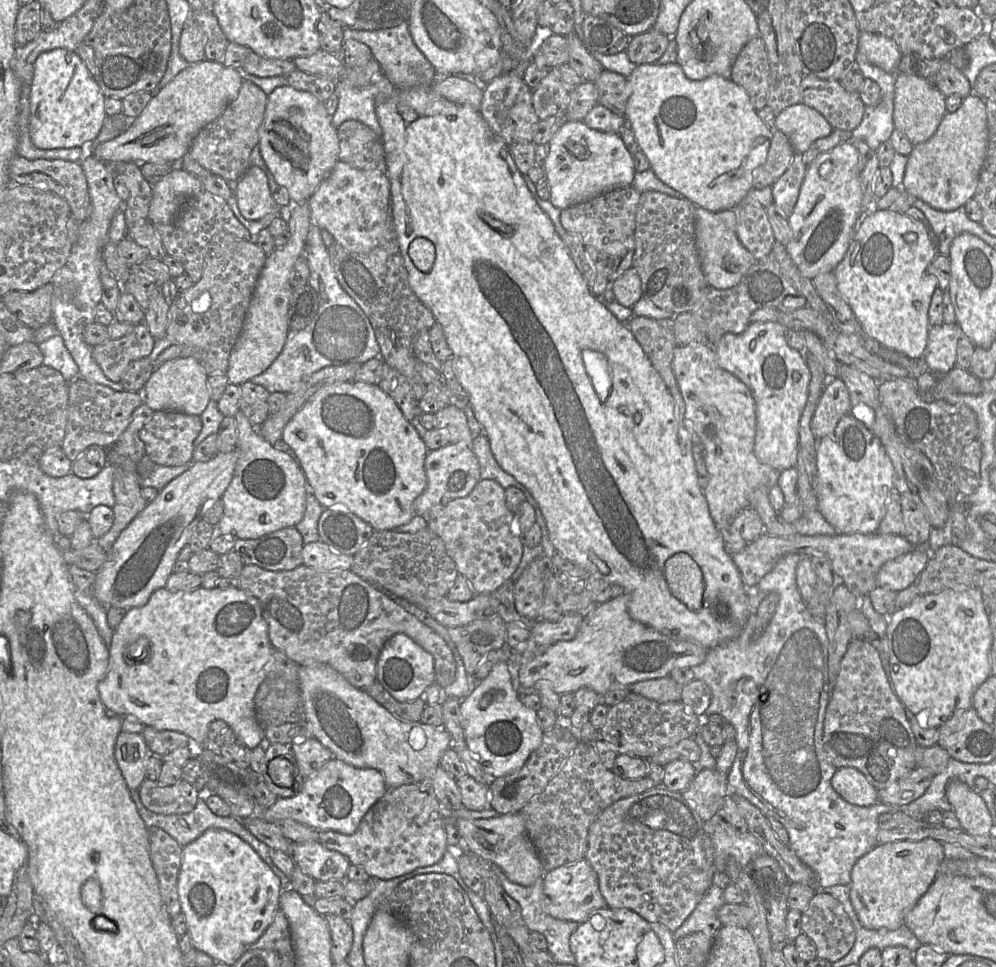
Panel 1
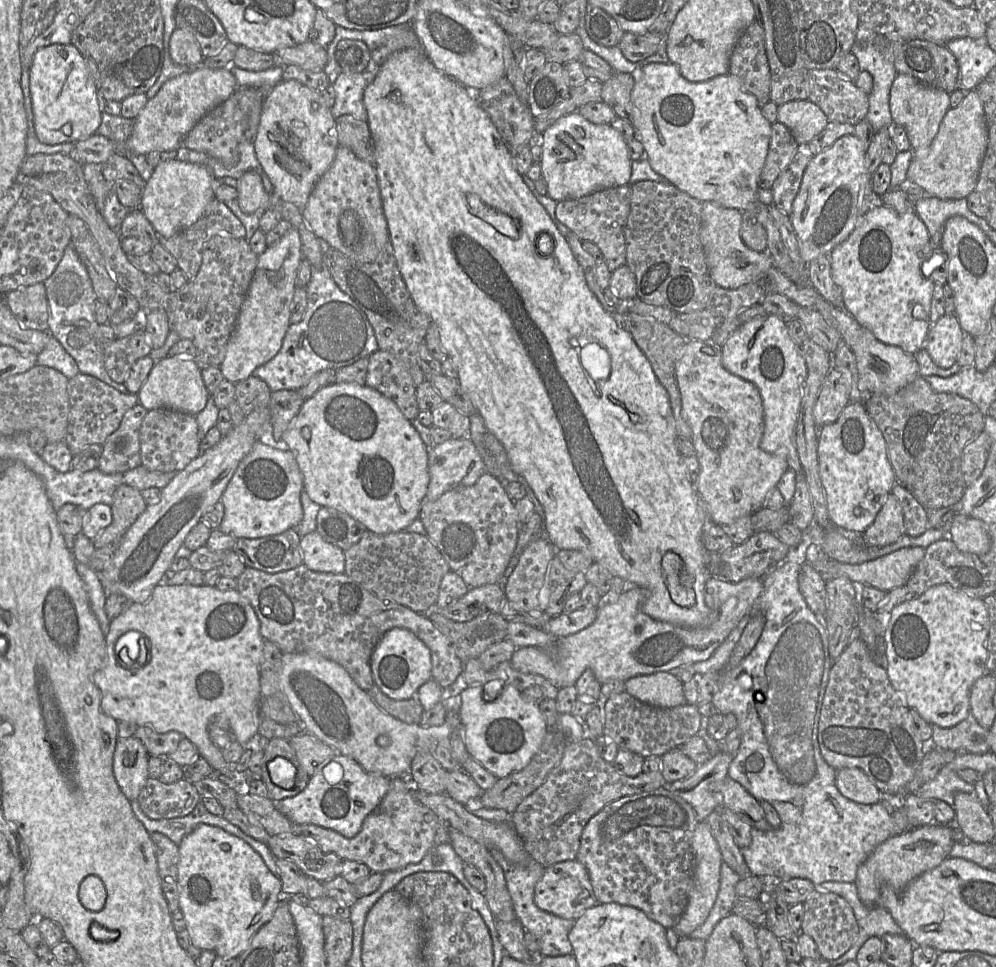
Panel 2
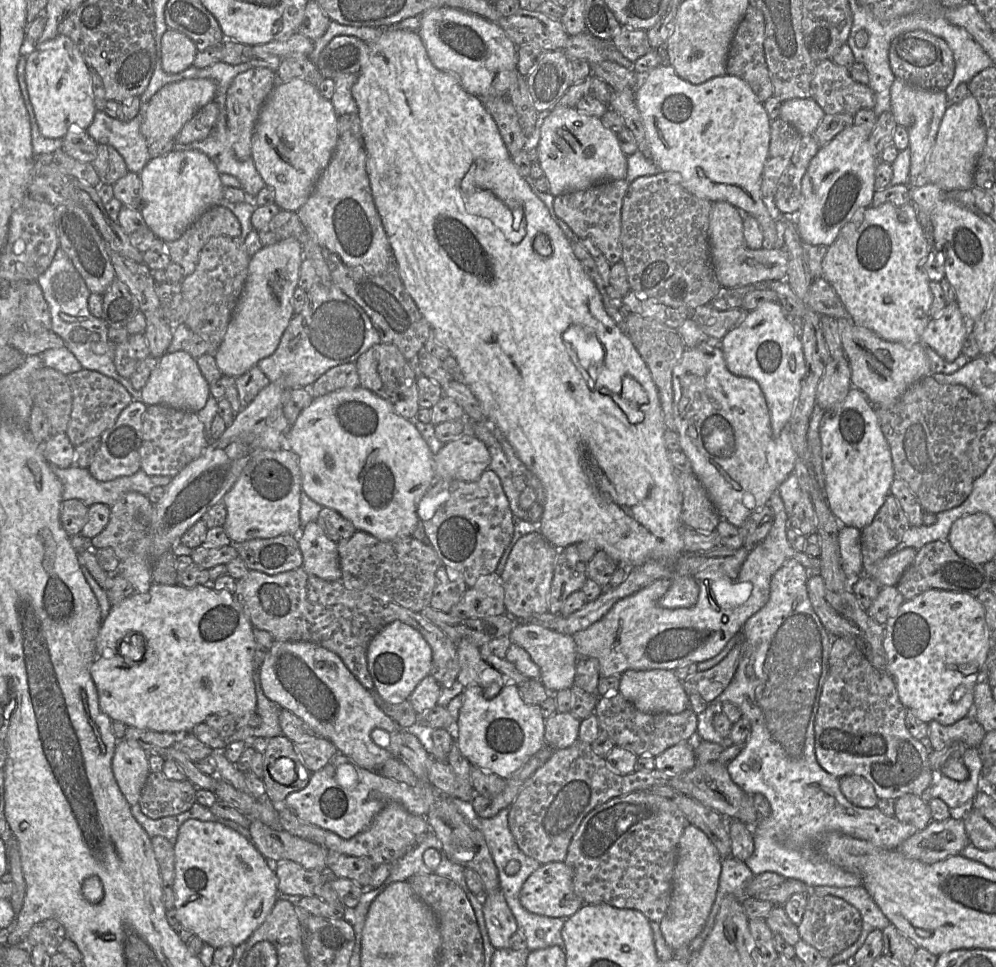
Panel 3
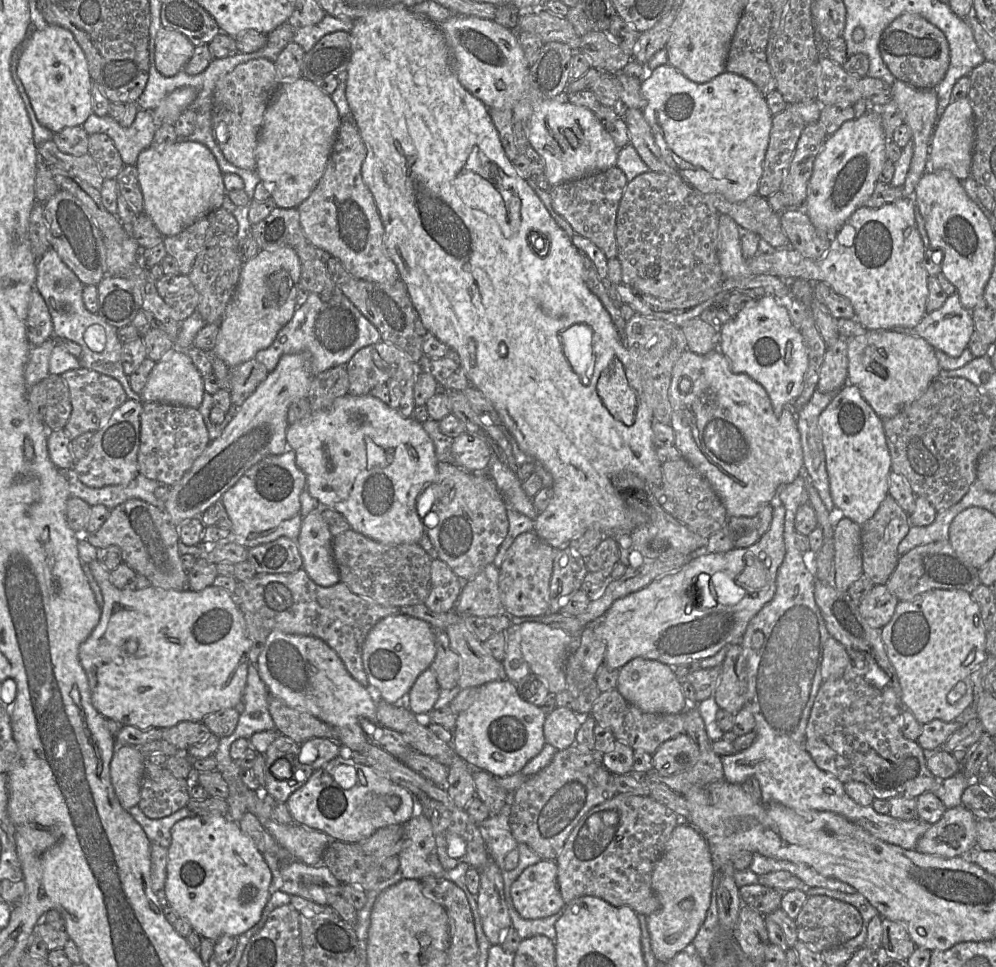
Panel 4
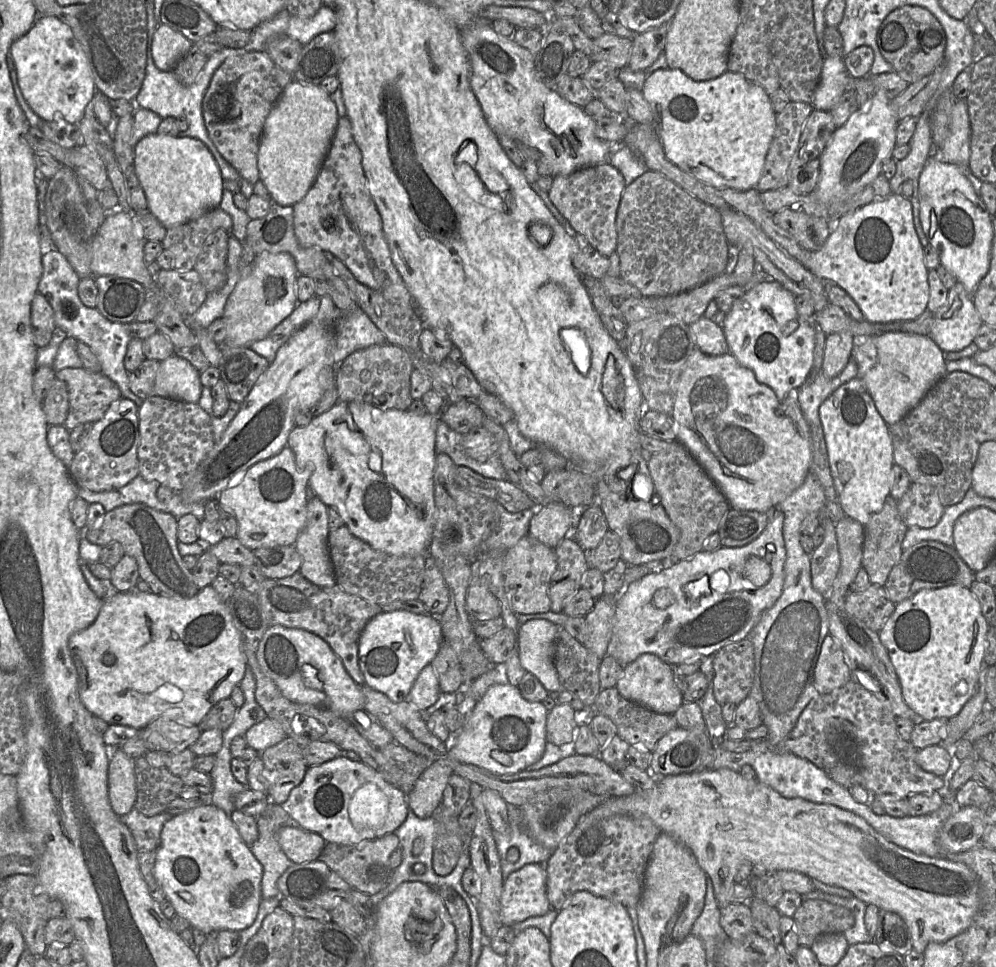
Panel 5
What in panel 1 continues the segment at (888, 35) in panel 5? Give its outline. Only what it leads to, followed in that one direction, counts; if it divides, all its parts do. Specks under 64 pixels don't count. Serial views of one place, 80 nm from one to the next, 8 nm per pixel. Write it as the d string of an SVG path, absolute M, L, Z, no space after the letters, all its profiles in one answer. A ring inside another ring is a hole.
M902 54L898 73L922 77L945 96L957 94L965 98L972 93L968 79L946 58L926 59L918 54Z

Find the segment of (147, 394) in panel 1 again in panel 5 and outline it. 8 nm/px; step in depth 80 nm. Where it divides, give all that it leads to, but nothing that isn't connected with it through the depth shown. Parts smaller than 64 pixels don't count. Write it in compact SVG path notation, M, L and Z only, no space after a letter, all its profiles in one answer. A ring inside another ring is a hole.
M174 353L160 362L153 396L198 404L202 387L200 372Z

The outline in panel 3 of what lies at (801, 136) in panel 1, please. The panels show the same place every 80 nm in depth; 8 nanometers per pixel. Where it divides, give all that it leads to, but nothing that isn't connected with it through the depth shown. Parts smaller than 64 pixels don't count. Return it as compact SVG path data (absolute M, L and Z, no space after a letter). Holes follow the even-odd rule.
M811 97L782 103L780 118L792 125L801 136L813 135L826 113Z

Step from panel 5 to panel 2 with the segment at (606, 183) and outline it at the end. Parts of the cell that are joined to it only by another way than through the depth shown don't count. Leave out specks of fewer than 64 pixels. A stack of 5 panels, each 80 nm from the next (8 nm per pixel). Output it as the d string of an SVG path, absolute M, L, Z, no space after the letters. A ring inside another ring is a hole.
M631 185L606 188L578 199L557 202L557 219L581 241L591 241L600 249L609 271L626 264L625 226L630 212Z

